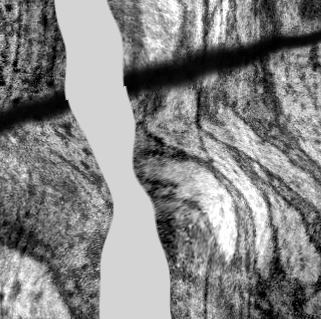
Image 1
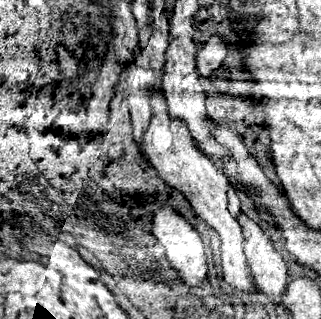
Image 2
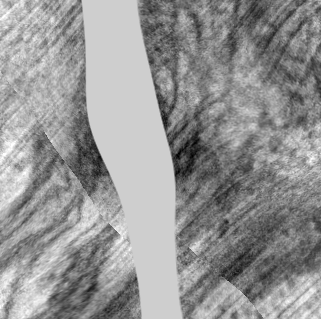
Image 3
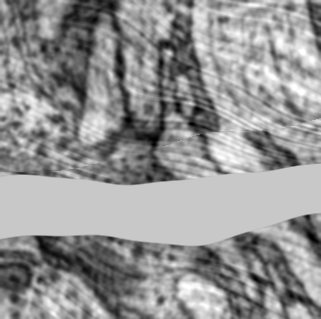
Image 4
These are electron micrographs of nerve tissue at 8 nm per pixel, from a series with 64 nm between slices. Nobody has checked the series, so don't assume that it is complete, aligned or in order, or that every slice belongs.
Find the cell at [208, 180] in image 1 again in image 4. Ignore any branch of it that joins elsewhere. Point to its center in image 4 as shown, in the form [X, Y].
[208, 301]

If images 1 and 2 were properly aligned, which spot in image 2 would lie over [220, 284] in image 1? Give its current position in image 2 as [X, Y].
[194, 282]

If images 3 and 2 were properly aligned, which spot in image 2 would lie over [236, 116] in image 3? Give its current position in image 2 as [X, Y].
[142, 91]

